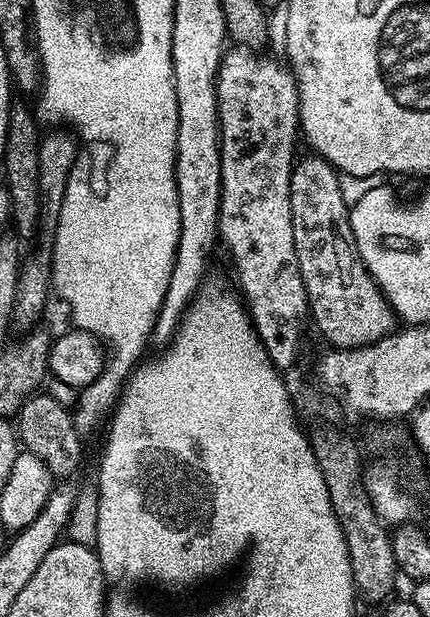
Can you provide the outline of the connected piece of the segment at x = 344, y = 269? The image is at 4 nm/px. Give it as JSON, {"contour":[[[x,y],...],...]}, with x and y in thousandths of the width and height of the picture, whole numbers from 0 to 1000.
{"contour":[[[719,248],[691,259],[681,277],[674,280],[674,337],[679,339],[679,384],[684,386],[684,402],[688,404],[688,423],[698,429],[698,449],[707,455],[712,470],[712,488],[716,493],[716,511],[740,528],[740,536],[753,548],[767,554],[765,561],[777,566],[812,566],[816,562],[853,562],[858,556],[874,556],[891,549],[895,543],[909,541],[921,530],[921,512],[916,502],[907,498],[907,489],[888,480],[879,460],[860,451],[851,439],[851,431],[842,426],[842,418],[833,415],[833,402],[823,399],[823,379],[814,370],[814,345],[809,331],[800,326],[800,313],[791,313],[791,293],[786,292],[788,279],[777,276],[777,269],[737,248]]]}

